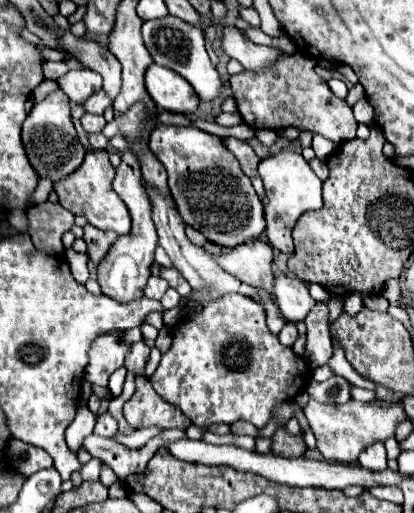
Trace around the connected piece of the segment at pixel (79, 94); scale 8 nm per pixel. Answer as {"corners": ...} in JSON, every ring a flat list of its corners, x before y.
{"corners":[[89,68,69,70,57,82,59,88,69,96,69,100,77,104,83,104,91,94,101,90,101,76,97,72,91,72]]}

